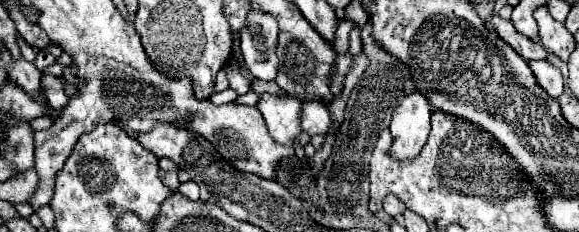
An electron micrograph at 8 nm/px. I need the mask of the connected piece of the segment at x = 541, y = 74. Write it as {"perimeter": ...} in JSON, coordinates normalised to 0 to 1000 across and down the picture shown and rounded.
{"perimeter":[[[924,259],[924,267],[914,267],[914,293],[921,302],[927,362],[952,422],[962,422],[965,405],[972,405],[972,328],[962,284],[955,284],[948,259]]]}

